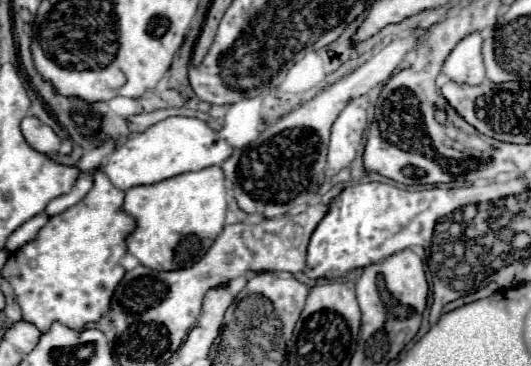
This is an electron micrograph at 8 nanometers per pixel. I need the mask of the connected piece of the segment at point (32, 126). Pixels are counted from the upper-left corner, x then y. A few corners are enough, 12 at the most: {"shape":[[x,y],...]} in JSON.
{"shape":[[25,117],[25,141],[49,157],[57,157],[59,135],[37,117]]}

